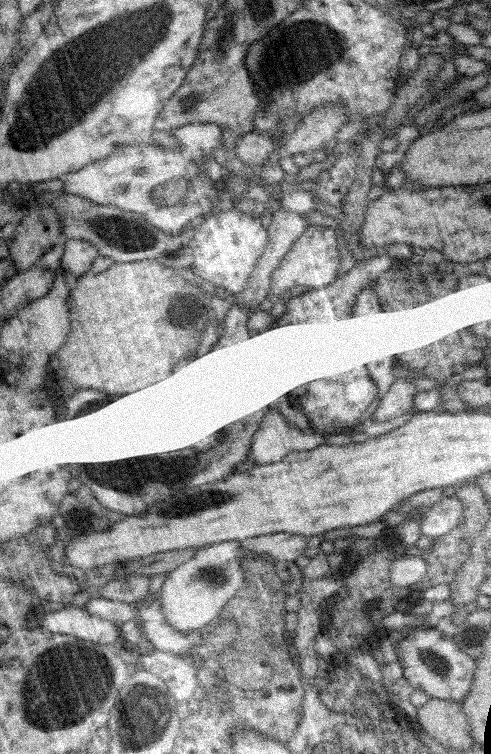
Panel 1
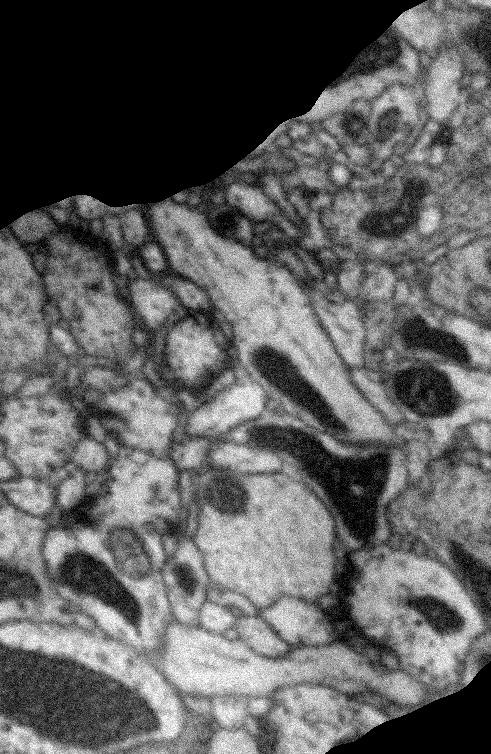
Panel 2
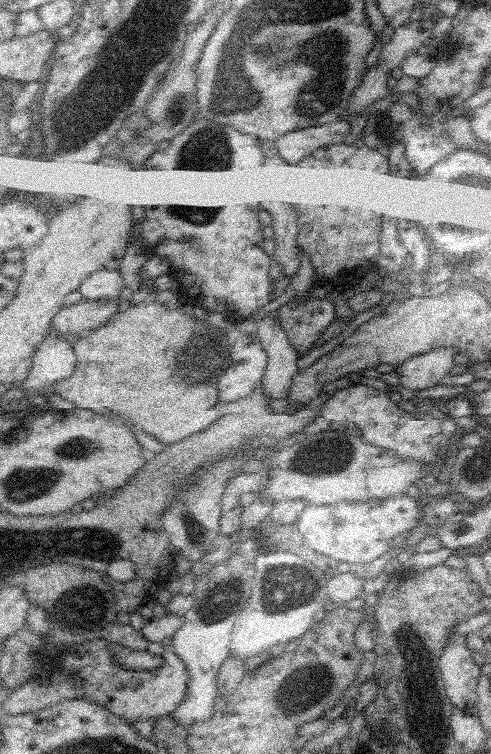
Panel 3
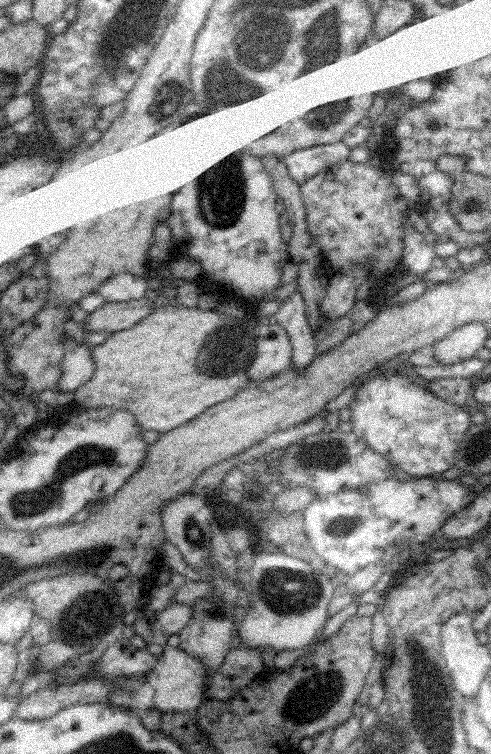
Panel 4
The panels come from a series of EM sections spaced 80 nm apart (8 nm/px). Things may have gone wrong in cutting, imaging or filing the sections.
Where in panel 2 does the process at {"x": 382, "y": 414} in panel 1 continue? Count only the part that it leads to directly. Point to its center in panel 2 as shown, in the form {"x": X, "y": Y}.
{"x": 155, "y": 303}

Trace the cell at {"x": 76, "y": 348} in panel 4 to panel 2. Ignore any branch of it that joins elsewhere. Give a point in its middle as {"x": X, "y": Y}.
{"x": 297, "y": 622}

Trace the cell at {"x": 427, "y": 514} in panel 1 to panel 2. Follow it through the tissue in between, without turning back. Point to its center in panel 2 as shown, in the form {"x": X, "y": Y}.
{"x": 257, "y": 205}

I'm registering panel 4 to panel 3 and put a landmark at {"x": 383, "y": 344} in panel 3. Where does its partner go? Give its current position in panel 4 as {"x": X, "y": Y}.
{"x": 403, "y": 331}

